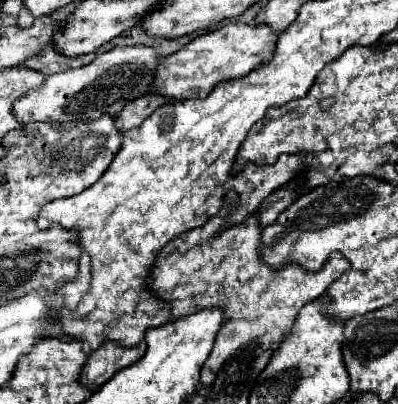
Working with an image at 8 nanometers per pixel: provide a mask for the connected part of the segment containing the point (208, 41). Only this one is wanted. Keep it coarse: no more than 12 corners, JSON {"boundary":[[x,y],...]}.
{"boundary":[[227,24],[167,56],[151,92],[205,98],[273,58],[267,24]]}

